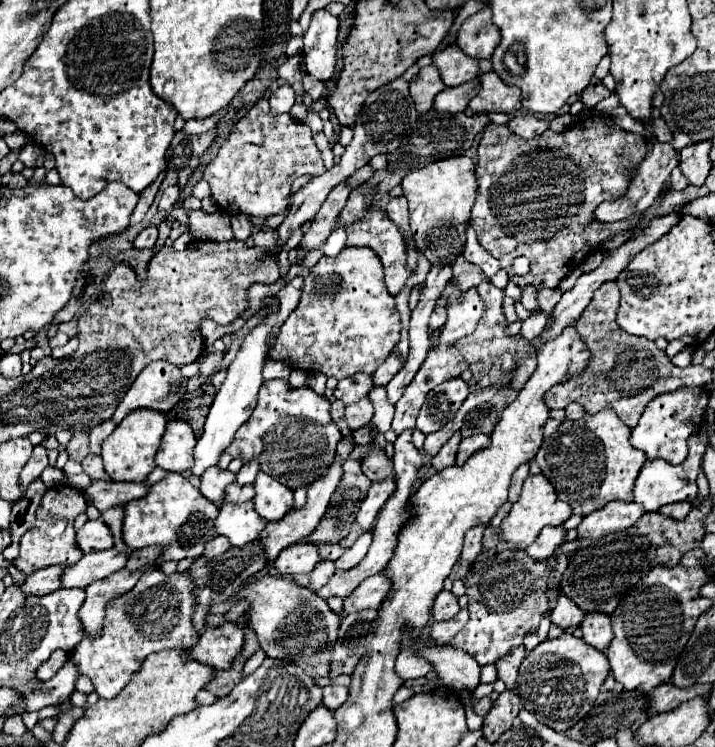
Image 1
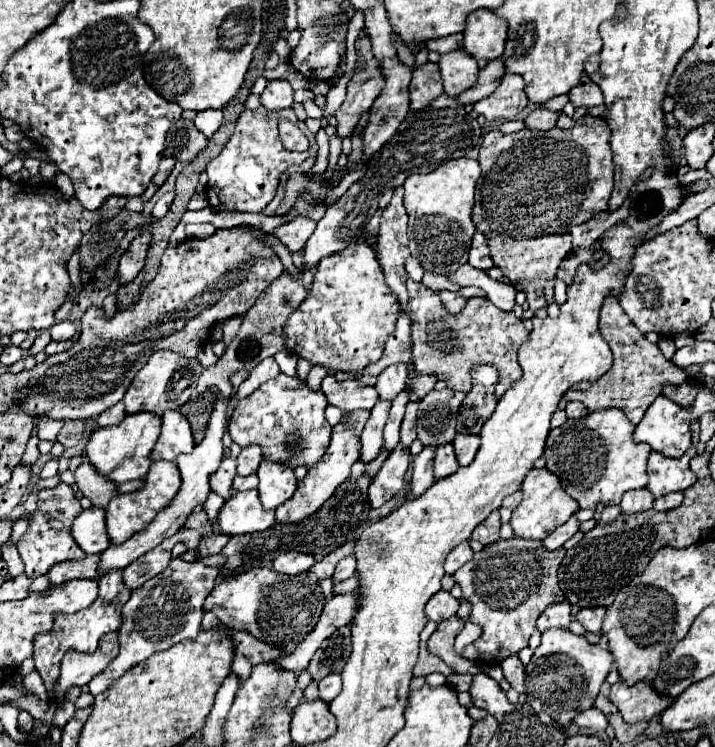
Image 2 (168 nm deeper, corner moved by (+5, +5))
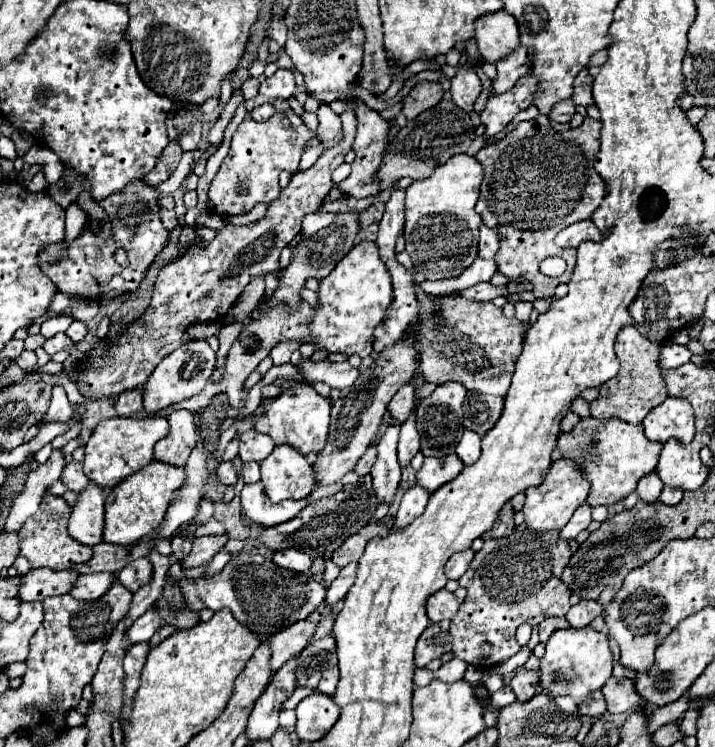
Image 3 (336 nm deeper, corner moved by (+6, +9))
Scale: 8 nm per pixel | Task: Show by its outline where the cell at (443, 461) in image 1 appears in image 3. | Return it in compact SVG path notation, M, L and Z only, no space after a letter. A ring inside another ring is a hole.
M450 454L448 458L424 458L422 468L416 472L416 482L424 486L428 494L432 494L446 482L454 480L462 468L464 464L456 454Z

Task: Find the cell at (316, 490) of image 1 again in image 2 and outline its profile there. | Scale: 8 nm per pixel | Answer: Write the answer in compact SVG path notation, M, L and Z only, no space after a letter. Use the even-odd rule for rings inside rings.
M357 410L345 412L345 422L333 428L331 444L329 444L327 452L323 454L323 458L309 468L305 480L297 486L293 498L287 500L285 504L281 504L279 508L275 508L275 516L277 516L277 522L279 522L279 524L281 524L281 522L295 522L295 524L297 524L297 522L303 522L307 516L311 516L313 512L317 512L327 498L331 498L331 494L335 492L335 488L337 488L341 482L345 482L345 480L349 478L351 466L353 466L353 462L355 462L355 460L359 458L359 454L361 454L361 452L359 452L359 450L361 450L359 436L361 436L361 430L363 430L363 426L365 426L365 422L367 422L367 418L369 418L369 412L367 412L367 410L363 410L359 416L355 416L355 412L357 412Z

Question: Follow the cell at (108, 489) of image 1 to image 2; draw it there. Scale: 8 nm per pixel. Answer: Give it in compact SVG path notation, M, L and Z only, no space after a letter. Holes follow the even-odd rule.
M87 460L75 470L75 484L83 492L83 496L99 508L105 508L107 502L117 494L117 484L109 482L105 474L99 474L99 470L93 470L91 462Z

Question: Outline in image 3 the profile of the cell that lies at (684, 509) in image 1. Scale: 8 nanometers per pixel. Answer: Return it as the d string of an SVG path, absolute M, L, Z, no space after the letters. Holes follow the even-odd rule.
M666 486L660 494L660 502L668 504L668 506L676 506L680 500L682 500L682 490L672 488L672 486Z

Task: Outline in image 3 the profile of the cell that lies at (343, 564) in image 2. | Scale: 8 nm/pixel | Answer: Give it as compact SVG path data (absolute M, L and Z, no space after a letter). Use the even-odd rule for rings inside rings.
M350 562L348 566L344 566L340 570L340 576L330 584L330 588L326 592L326 604L342 602L350 590L350 586L354 584L354 578L356 578L356 562Z

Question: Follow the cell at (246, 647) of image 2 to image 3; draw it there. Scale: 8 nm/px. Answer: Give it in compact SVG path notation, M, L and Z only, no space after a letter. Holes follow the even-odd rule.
M300 620L292 626L288 626L286 630L280 630L278 634L268 636L268 640L264 640L264 642L270 642L272 652L274 652L270 666L274 670L278 670L286 664L286 660L292 660L294 656L298 656L312 642L316 624L318 622L314 622L314 620Z

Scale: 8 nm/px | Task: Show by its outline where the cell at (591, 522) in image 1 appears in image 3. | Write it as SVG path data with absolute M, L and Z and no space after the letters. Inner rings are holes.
M650 472L650 474L646 474L646 478L642 478L642 480L638 482L636 494L638 494L640 500L644 500L644 502L654 502L654 500L658 500L662 488L664 488L664 484L662 484L662 480L658 478L658 474L656 474L656 472Z

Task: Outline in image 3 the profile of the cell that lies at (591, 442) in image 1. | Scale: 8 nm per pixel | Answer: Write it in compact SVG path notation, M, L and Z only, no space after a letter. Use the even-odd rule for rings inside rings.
M582 418L570 434L560 434L558 438L558 450L562 456L574 460L586 472L586 478L592 484L588 496L590 506L610 506L632 494L638 480L656 468L662 446L662 442L648 440L642 426L632 426L618 418Z

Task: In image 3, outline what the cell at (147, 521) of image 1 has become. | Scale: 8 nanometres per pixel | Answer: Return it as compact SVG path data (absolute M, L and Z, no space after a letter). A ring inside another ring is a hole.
M152 460L142 470L134 472L130 478L120 482L116 488L108 492L106 498L106 524L102 540L108 544L134 544L162 522L162 514L166 514L166 506L172 500L174 490L182 486L186 480L184 468L176 468L158 460Z

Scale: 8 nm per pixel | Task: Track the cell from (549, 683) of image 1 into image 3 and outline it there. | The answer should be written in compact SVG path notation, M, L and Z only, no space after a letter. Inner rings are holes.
M568 628L568 630L556 630L548 644L546 654L540 662L540 692L546 688L550 696L568 694L574 698L574 702L582 702L590 696L590 692L600 690L606 680L612 676L612 652L608 646L608 634L586 628Z

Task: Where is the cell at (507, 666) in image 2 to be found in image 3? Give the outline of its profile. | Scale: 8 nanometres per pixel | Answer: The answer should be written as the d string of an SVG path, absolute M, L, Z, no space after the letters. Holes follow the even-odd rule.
M520 668L516 672L516 676L512 678L510 688L514 690L514 694L516 694L516 698L520 702L528 702L536 694L536 690L538 690L538 670Z

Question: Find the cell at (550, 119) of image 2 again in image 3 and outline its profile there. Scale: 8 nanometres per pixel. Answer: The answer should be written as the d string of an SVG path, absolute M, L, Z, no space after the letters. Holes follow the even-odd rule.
M568 98L568 100L564 100L564 102L558 102L558 104L552 108L552 112L550 112L548 118L556 120L556 122L570 122L574 114L576 114L576 106L574 106L574 102Z

